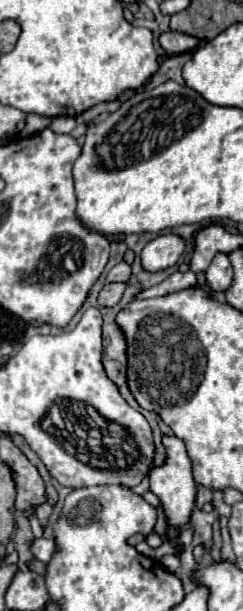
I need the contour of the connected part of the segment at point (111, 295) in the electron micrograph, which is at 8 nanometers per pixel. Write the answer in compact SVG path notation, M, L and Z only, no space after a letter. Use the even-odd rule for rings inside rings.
M109 283L109 285L103 285L99 297L99 305L101 307L115 307L119 303L119 299L123 297L123 291L125 291L125 283Z

